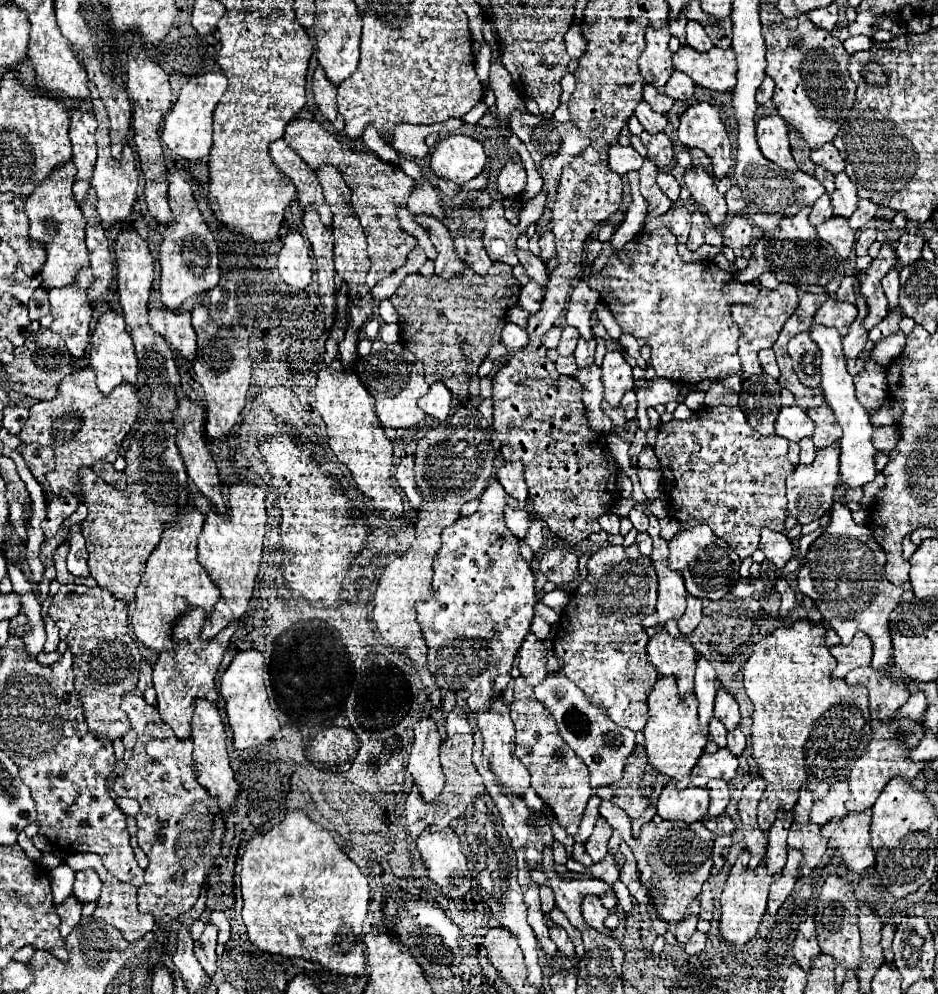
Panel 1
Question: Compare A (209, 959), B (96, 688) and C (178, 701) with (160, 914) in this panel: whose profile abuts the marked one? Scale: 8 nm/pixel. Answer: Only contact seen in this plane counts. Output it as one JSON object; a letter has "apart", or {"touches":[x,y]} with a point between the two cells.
{"A":"apart","B":{"touches":[123,710]},"C":{"touches":[169,726]}}

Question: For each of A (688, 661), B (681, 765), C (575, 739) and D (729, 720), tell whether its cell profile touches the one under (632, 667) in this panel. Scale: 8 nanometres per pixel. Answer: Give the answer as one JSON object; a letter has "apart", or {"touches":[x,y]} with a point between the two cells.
{"A":{"touches":[648,661]},"B":{"touches":[647,702]},"C":{"touches":[594,703]},"D":"apart"}

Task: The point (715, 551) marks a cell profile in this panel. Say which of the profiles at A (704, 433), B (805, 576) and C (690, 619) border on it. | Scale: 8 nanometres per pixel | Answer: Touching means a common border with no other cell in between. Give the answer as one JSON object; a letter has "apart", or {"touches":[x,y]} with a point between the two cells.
{"A":{"touches":[715,535]},"B":"apart","C":{"touches":[695,597]}}

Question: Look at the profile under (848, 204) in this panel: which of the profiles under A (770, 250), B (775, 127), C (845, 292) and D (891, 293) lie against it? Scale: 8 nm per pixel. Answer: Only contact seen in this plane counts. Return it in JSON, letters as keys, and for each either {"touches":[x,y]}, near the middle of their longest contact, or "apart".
{"A":"apart","B":"apart","C":"apart","D":"apart"}

